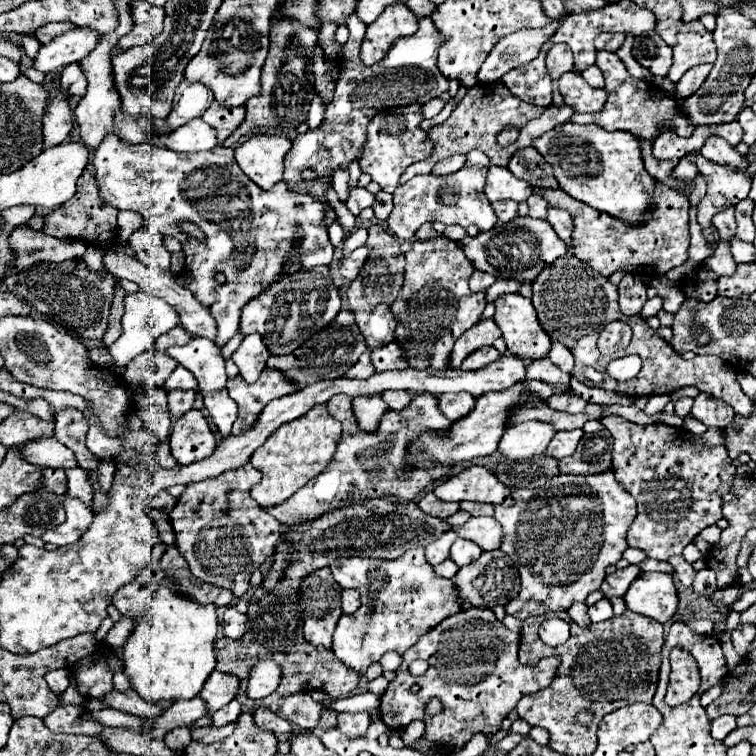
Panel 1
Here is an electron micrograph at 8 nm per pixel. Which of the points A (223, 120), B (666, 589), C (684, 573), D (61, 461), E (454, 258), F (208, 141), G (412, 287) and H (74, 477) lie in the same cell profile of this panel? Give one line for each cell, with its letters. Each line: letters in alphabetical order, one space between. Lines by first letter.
A
B
C
D
E G
F
H

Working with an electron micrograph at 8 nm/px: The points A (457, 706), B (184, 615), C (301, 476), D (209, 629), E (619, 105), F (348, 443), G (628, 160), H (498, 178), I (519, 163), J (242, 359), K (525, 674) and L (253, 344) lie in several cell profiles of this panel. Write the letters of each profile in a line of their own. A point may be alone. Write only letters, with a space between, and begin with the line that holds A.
A K
B D
C
E
F
G
H
I
J L

